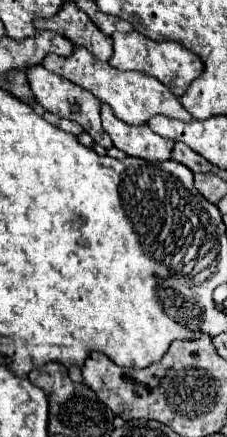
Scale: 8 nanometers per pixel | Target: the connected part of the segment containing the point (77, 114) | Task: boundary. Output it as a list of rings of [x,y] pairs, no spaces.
[[[36,64],[36,66],[30,66],[26,70],[28,74],[28,84],[32,86],[32,92],[36,96],[36,100],[52,114],[58,114],[60,118],[68,118],[68,120],[74,120],[78,122],[92,138],[96,144],[100,144],[102,148],[112,148],[112,140],[110,136],[102,130],[102,124],[100,124],[100,100],[96,96],[92,96],[88,90],[72,84],[70,80],[58,76],[58,74],[52,74],[50,70],[46,70],[42,64]]]

